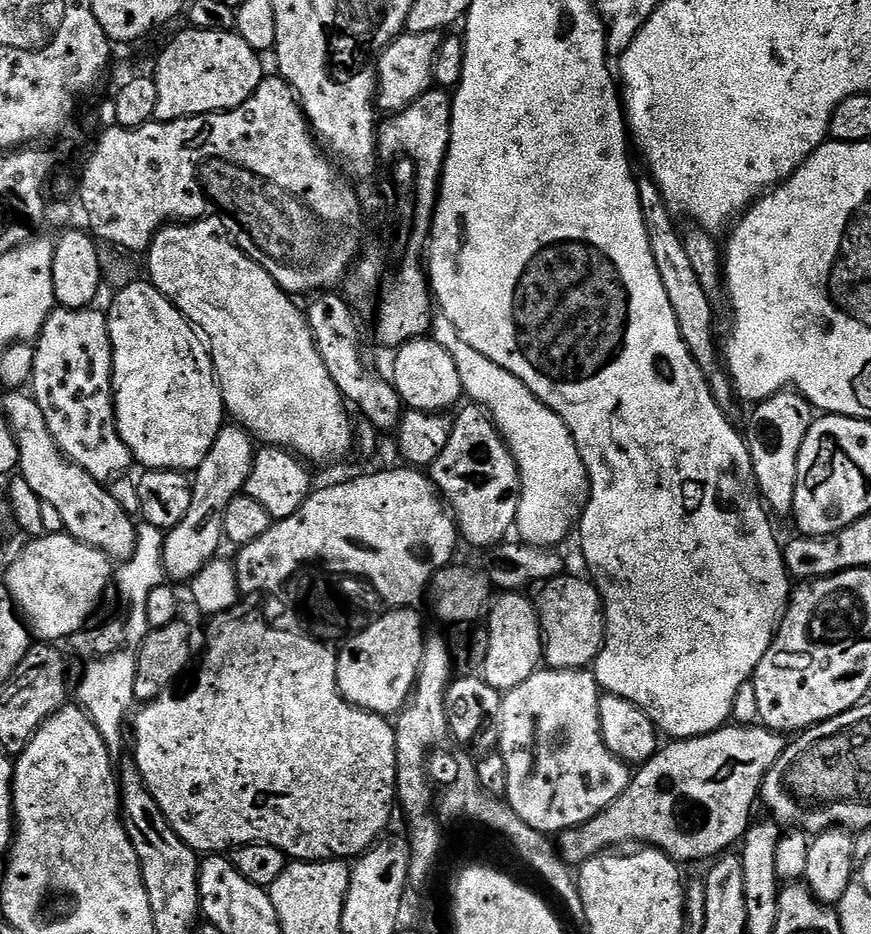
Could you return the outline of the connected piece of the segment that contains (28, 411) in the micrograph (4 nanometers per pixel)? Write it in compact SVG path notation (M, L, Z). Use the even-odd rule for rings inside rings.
M12 390L6 396L3 415L14 430L20 451L18 472L30 482L30 490L34 490L40 500L50 502L50 506L58 509L67 535L102 550L113 561L128 560L130 554L134 554L137 521L114 502L111 491L101 481L86 474L82 466L62 454L50 434L50 426L46 426L46 417L38 410L38 402L27 391Z

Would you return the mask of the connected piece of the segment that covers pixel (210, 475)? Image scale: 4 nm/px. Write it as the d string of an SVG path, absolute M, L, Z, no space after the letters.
M228 424L221 428L218 438L211 447L211 452L203 459L202 466L196 469L192 476L192 490L190 506L185 518L178 522L178 526L169 529L164 537L163 566L165 577L172 582L190 582L207 563L219 552L220 544L224 542L225 512L230 502L243 491L245 482L248 481L253 458L256 450L253 439L243 428L236 424Z

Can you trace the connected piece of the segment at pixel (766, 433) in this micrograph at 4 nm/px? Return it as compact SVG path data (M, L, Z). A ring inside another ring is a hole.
M795 390L776 392L769 399L761 401L752 410L752 418L746 428L746 439L750 450L751 465L754 466L756 485L759 486L761 499L775 514L787 517L791 515L794 500L794 486L797 485L797 458L798 450L809 432L814 419L814 409L807 399Z

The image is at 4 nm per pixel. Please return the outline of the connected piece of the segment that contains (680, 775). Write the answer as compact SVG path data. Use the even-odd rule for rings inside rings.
M725 726L705 736L672 740L635 769L627 790L609 808L590 818L590 822L569 828L559 837L559 854L569 865L579 866L591 856L615 849L615 844L637 840L640 843L637 845L659 848L677 862L711 861L743 841L748 825L754 819L752 807L760 800L760 788L766 774L774 762L778 762L785 747L786 740L781 733L763 726Z

